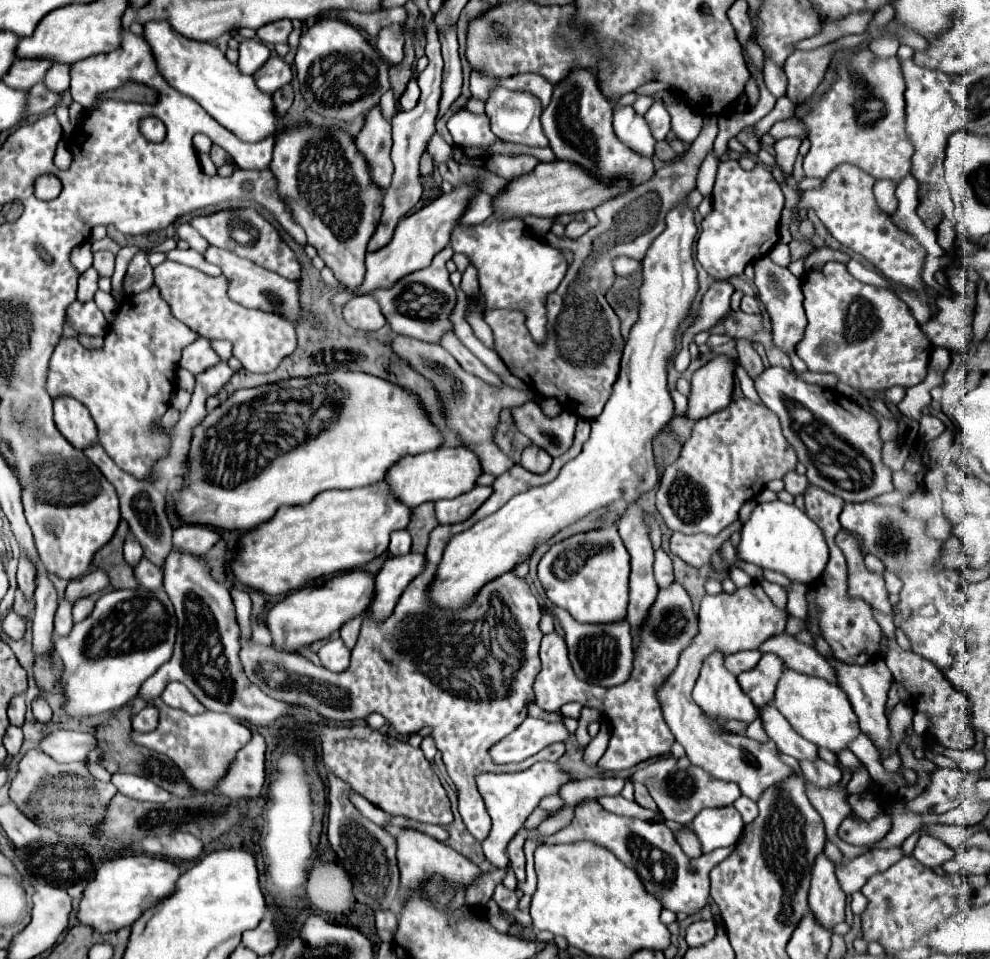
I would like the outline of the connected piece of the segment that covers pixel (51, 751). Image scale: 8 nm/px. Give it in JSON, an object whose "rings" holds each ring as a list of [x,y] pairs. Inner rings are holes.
{"rings":[[[57,730],[57,732],[47,734],[41,740],[39,748],[57,762],[81,762],[97,746],[99,742],[95,734]]]}

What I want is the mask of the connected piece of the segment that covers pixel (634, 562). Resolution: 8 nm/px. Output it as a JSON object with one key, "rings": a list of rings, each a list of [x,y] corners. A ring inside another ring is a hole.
{"rings":[[[629,504],[627,506],[627,514],[623,516],[623,520],[619,522],[617,530],[619,536],[623,538],[623,544],[631,556],[631,576],[629,576],[629,606],[627,606],[627,620],[631,624],[631,634],[637,642],[637,628],[639,622],[643,622],[643,614],[647,614],[647,606],[651,606],[651,602],[655,600],[655,594],[659,590],[655,578],[653,578],[653,546],[651,540],[647,536],[647,526],[643,524],[641,518],[643,510],[637,504]]]}

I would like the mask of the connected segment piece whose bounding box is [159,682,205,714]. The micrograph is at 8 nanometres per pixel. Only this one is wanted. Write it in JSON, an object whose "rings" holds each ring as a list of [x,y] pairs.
{"rings":[[[171,682],[167,684],[167,688],[163,690],[163,694],[159,696],[167,706],[173,706],[173,708],[181,708],[189,714],[201,714],[205,710],[203,704],[197,702],[197,698],[179,682]]]}

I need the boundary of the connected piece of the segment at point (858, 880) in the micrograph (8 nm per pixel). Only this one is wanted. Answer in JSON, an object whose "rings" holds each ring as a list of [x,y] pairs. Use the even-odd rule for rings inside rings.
{"rings":[[[895,846],[895,848],[873,848],[861,856],[855,858],[855,862],[849,862],[845,868],[839,866],[835,870],[837,880],[843,888],[845,894],[853,894],[857,890],[861,890],[861,886],[867,882],[867,878],[871,878],[873,874],[885,872],[889,866],[893,866],[897,860],[901,860],[903,848]]]}

